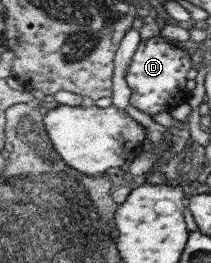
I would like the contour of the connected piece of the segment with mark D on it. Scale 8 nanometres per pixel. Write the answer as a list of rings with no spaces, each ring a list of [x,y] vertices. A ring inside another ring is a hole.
[[[153,33],[146,40],[138,43],[124,75],[130,90],[129,104],[152,117],[157,112],[162,110],[169,112],[172,107],[186,103],[190,95],[190,91],[186,89],[186,81],[193,70],[189,54],[168,44],[163,38]]]

